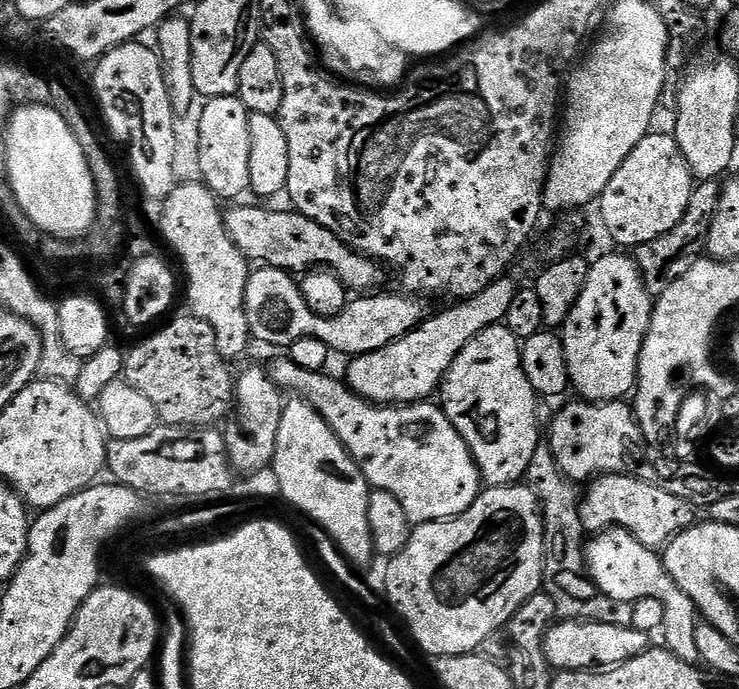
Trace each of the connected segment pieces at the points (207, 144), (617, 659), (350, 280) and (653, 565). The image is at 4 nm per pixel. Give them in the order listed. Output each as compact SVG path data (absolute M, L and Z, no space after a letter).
M213 96L200 112L200 129L196 136L200 139L200 172L203 183L221 201L236 202L241 199L243 192L250 189L250 118L248 111L239 96Z
M561 619L551 625L544 639L544 653L551 667L565 672L607 670L648 651L649 633L622 624L601 624L594 620Z
M237 203L224 212L224 225L245 260L257 260L257 265L280 268L293 274L327 270L333 272L352 294L368 294L381 287L379 284L384 280L385 265L354 251L350 245L342 242L342 238L338 238L338 234L326 230L326 226L295 210L275 212L272 208L255 208L252 204L244 203Z
M606 528L602 532L595 533L587 541L583 551L587 575L601 595L630 605L642 598L658 598L658 602L666 606L666 618L662 629L663 647L678 658L682 658L682 662L700 664L697 639L694 638L694 630L698 623L696 607L690 594L686 594L686 590L682 590L682 586L678 586L678 582L670 578L661 553L657 549L647 548L625 528Z

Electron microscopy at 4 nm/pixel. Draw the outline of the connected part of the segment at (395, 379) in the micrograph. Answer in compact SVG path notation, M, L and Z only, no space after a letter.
M505 274L494 281L486 290L461 299L453 308L440 312L437 316L429 315L421 320L413 332L407 332L400 340L382 346L382 350L367 352L361 356L351 357L347 361L348 376L346 383L352 391L372 404L395 406L398 404L418 404L429 399L444 382L444 375L450 370L454 358L482 330L491 324L499 324L514 302L518 284Z

